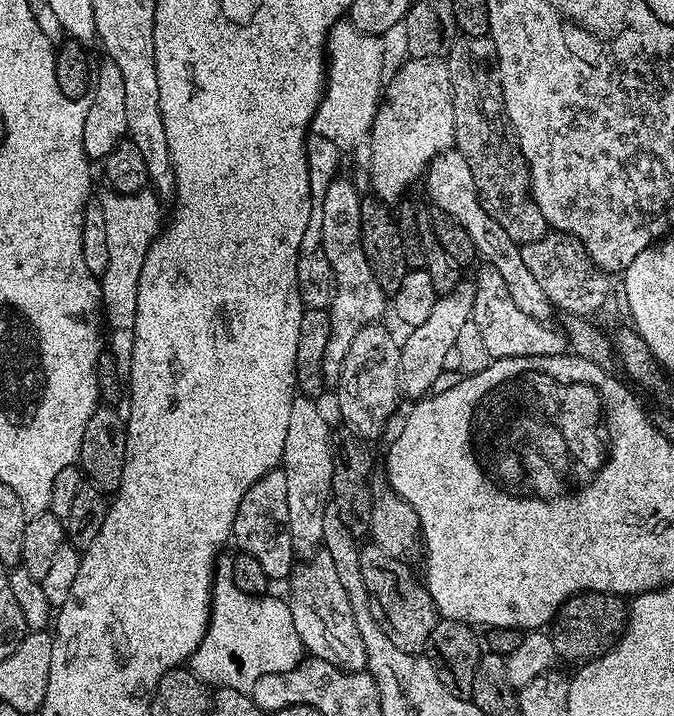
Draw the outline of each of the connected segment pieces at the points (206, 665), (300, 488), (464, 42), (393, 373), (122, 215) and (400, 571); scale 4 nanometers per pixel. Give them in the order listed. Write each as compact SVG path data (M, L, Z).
M224 559L214 569L212 616L198 650L194 650L190 670L209 686L251 693L258 678L298 667L305 659L306 649L298 638L298 630L294 630L294 618L287 603L275 600L272 594L247 596L238 590L234 586L231 559Z
M297 394L292 397L290 406L290 427L286 429L286 446L282 470L286 474L286 507L290 518L290 534L292 535L292 548L297 557L307 558L321 551L324 542L324 523L326 510L330 507L332 499L332 475L334 474L334 435L328 429L328 420L319 408L313 397Z
M461 35L452 43L446 63L450 70L456 123L454 148L462 154L462 158L466 158L470 174L474 174L474 186L486 214L490 214L490 218L494 218L494 222L498 222L498 226L502 226L502 230L506 230L506 234L510 234L516 244L537 241L549 231L549 227L546 218L542 218L542 210L538 210L532 197L528 163L516 146L509 125L502 115L501 105L492 104L492 100L501 99L501 94L494 75L496 47L491 36Z
M369 322L354 334L354 342L350 342L350 350L340 368L340 379L334 388L340 416L348 423L347 431L361 438L382 435L388 419L396 412L396 400L401 399L400 344L382 325Z
M111 190L99 197L106 214L106 246L110 250L110 262L98 278L102 312L106 317L106 328L112 331L112 352L122 366L132 359L134 346L134 318L138 306L138 280L142 274L142 262L152 249L152 242L162 228L160 220L161 197L155 191L145 190L134 194L122 194Z
M361 547L360 573L378 626L382 626L386 638L390 638L398 650L420 654L427 649L430 634L438 622L438 613L427 587L411 570L407 563L395 560L378 547Z

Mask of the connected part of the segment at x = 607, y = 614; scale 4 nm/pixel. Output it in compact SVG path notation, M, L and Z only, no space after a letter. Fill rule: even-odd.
M579 592L571 596L567 602L556 611L556 617L550 625L550 635L554 642L554 650L561 661L564 660L571 666L588 664L591 660L597 660L599 656L605 656L612 648L616 647L617 640L624 634L628 626L629 605L619 596L611 596L609 592Z

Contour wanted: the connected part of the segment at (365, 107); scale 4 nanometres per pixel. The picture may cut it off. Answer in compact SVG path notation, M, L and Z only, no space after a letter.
M341 20L328 32L325 96L316 108L310 130L334 142L341 151L361 147L371 135L384 89L386 48L382 41L379 35L357 32L348 20Z

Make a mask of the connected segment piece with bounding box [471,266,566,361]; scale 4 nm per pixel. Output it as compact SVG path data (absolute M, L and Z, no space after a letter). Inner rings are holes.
M480 266L474 277L474 283L476 293L471 320L476 323L478 330L482 333L484 345L493 361L523 356L553 358L565 351L566 341L559 331L548 332L547 323L527 317L526 314L522 314L521 310L518 310L498 270Z

